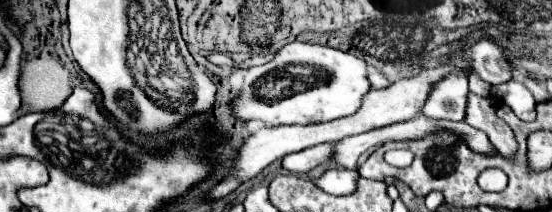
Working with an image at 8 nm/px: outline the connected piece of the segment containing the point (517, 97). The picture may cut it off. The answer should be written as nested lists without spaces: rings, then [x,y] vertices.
[[[511,81],[511,83],[503,83],[503,85],[495,85],[491,89],[491,95],[495,101],[507,103],[519,119],[523,119],[523,121],[535,119],[535,97],[523,83]]]

